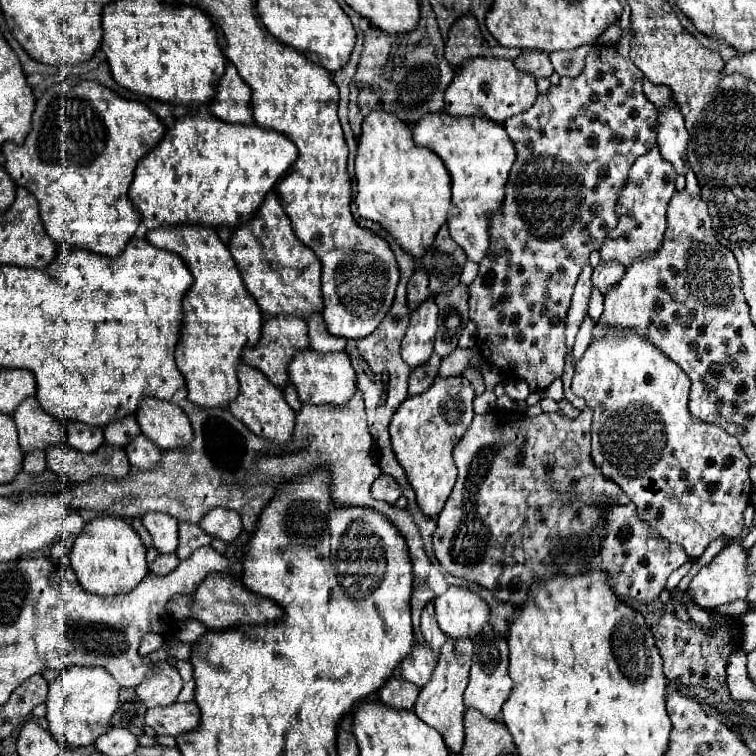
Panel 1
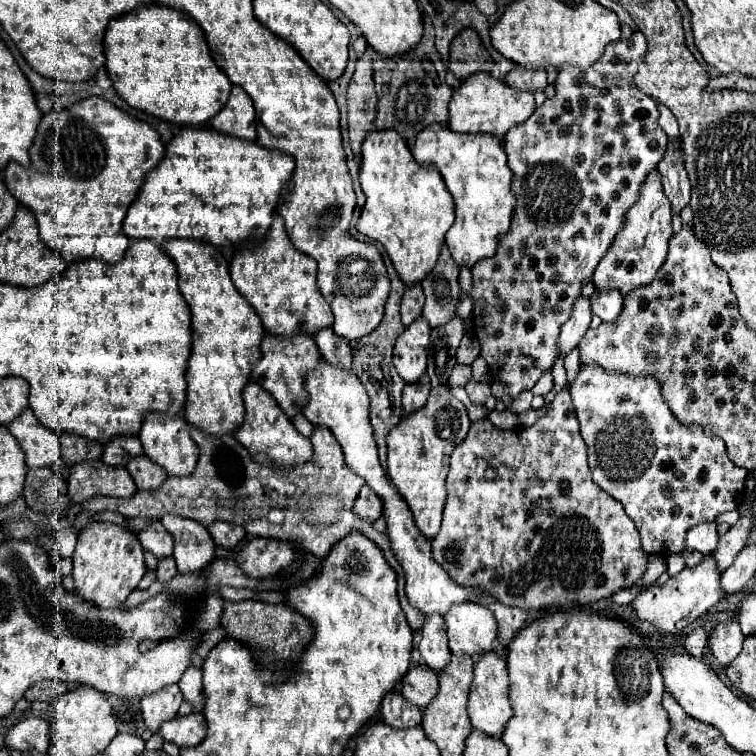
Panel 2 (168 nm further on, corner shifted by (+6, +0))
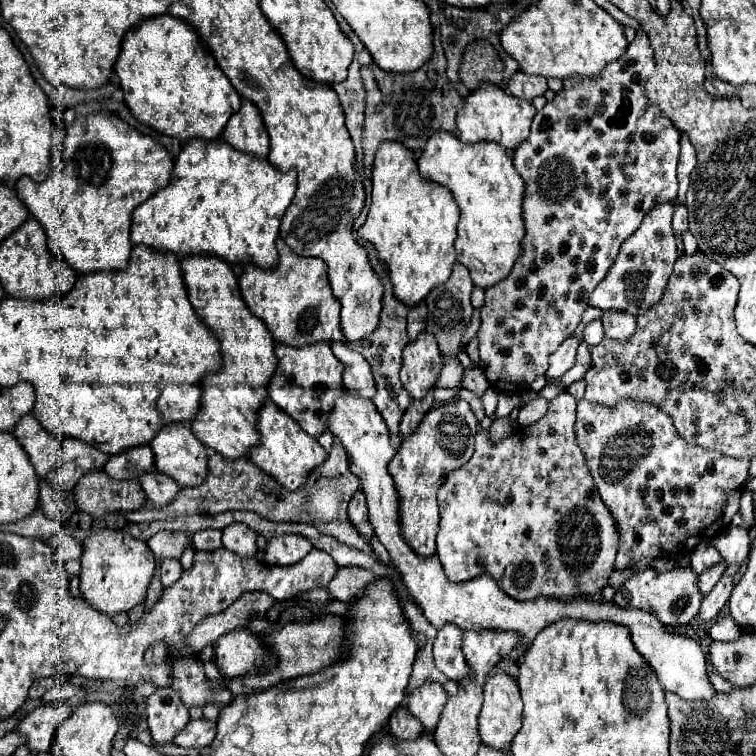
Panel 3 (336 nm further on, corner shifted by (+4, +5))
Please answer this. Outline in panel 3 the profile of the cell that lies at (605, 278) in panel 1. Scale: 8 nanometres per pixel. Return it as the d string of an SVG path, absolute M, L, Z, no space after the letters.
M605 312L603 314L603 328L605 334L611 336L613 340L629 340L635 334L635 318L627 316L625 312Z

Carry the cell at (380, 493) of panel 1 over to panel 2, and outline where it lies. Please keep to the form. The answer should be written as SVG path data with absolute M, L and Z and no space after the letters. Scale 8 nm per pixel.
M367 485L361 487L361 493L355 501L355 513L363 519L375 521L377 517L383 515L383 501L381 497L377 497L377 493L373 493Z

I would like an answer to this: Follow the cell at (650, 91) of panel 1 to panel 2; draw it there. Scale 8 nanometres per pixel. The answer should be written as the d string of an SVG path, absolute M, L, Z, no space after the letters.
M657 105L659 111L659 125L661 129L669 135L669 137L679 137L679 127L677 127L677 119L673 117L673 113L669 113L669 109L665 109L665 105Z

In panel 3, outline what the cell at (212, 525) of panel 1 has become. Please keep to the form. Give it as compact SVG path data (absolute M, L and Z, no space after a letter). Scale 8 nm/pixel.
M233 522L223 530L223 546L237 556L253 558L257 554L257 532L247 524Z

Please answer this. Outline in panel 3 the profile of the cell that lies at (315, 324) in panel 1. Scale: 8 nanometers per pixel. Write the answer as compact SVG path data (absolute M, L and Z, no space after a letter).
M333 342L331 348L333 348L333 354L347 366L347 370L343 374L345 388L349 392L355 392L357 396L373 400L375 380L373 380L373 374L371 374L367 360L359 352L347 348L345 342Z

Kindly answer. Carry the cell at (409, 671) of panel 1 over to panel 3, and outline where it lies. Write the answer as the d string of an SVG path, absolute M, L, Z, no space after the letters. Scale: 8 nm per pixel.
M429 682L409 694L409 712L421 720L425 732L433 732L437 728L439 716L447 704L447 692L441 684Z

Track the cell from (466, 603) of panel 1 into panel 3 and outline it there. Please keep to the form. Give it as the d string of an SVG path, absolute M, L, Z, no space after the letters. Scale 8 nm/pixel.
M465 630L463 654L473 674L487 676L493 668L519 646L517 632L495 632L495 630Z

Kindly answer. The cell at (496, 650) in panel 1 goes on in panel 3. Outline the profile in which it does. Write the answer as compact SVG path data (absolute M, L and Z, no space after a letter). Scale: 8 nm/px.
M495 670L493 674L487 676L487 682L483 686L485 692L485 702L479 714L479 734L485 746L495 748L495 750L503 750L507 752L511 746L511 740L515 738L515 734L521 728L521 712L523 712L523 702L521 702L521 694L517 688L517 682L507 676L501 670Z

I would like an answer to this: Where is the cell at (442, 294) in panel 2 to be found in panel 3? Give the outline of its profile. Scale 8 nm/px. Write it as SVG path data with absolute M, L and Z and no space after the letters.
M455 264L451 278L437 286L425 300L427 308L429 308L429 316L427 316L427 332L431 332L439 344L439 350L443 356L451 356L457 358L457 354L461 350L465 350L469 340L463 340L467 326L471 324L471 314L473 314L473 306L471 306L471 290L473 290L473 282L469 278L467 268L463 268L463 264Z

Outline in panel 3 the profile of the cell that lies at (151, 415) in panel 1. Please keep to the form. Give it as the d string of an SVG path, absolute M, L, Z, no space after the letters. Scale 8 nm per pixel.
M181 422L165 426L149 446L155 452L159 472L165 472L185 488L203 484L207 476L207 448L193 436L189 426Z

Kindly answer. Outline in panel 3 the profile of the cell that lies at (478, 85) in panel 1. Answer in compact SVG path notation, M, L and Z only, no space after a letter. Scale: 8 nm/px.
M481 84L475 92L471 92L465 98L465 108L457 116L459 140L463 140L465 144L469 144L469 142L475 144L475 142L483 142L483 140L499 142L499 146L513 152L519 146L519 142L523 142L529 136L533 116L535 116L535 108L529 100L511 96L495 84Z

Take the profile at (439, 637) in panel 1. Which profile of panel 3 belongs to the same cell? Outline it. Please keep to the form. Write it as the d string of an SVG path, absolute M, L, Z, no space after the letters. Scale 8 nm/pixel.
M447 624L439 630L433 642L435 666L449 678L459 682L461 676L469 676L469 664L463 660L463 650L459 648L459 640L463 640L463 630Z

